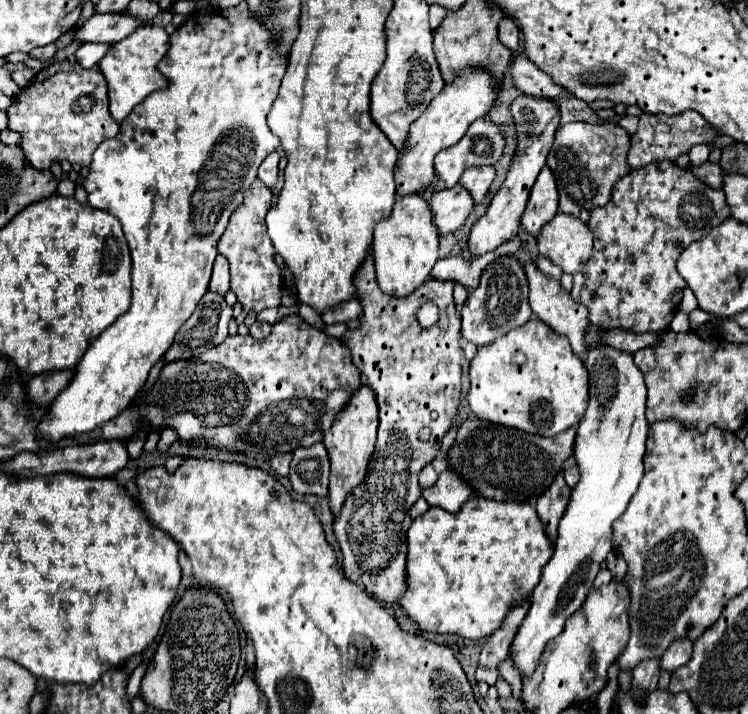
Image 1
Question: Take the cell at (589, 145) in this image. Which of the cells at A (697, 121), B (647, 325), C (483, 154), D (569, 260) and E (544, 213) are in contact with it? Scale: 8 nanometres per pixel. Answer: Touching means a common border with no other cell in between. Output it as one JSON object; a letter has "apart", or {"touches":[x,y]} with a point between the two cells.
{"A":{"touches":[628,152]},"B":{"touches":[612,191]},"C":"apart","D":{"touches":[568,213]},"E":{"touches":[556,184]}}

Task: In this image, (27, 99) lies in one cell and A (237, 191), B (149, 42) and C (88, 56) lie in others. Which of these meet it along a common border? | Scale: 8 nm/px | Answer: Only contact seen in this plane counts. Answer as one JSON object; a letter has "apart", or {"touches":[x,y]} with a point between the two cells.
{"A":{"touches":[102,142]},"B":{"touches":[107,95]},"C":{"touches":[81,65]}}

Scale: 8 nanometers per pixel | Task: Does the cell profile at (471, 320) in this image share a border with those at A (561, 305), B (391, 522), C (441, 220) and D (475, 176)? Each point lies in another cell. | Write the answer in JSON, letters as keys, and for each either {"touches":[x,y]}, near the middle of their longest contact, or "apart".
{"A":{"touches":[527,290]},"B":{"touches":[461,324]},"C":"apart","D":"apart"}

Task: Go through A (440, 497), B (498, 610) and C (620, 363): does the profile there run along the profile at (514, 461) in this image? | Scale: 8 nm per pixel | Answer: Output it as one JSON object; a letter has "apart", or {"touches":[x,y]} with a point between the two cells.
{"A":{"touches":[463,478]},"B":{"touches":[504,501]},"C":{"touches":[574,442]}}

